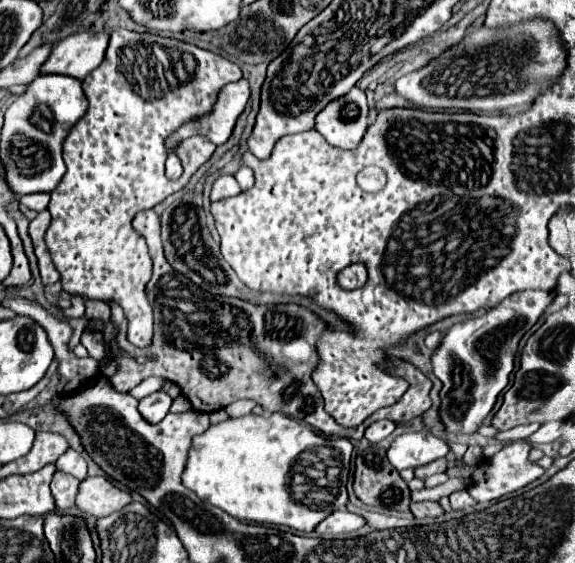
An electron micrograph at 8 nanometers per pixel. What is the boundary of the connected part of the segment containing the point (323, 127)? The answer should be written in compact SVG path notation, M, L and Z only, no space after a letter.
M355 86L349 94L333 100L323 112L317 114L315 130L323 134L323 138L331 146L353 150L355 146L359 146L369 126L367 114L369 106L365 92Z

